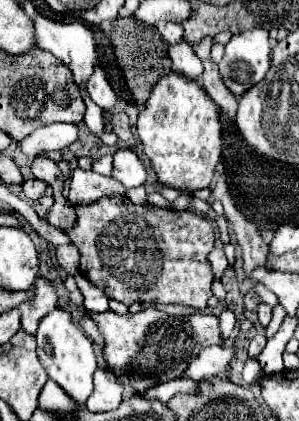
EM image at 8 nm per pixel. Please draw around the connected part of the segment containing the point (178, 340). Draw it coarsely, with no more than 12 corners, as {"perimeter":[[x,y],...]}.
{"perimeter":[[211,314],[93,316],[105,362],[143,392],[221,344]]}

